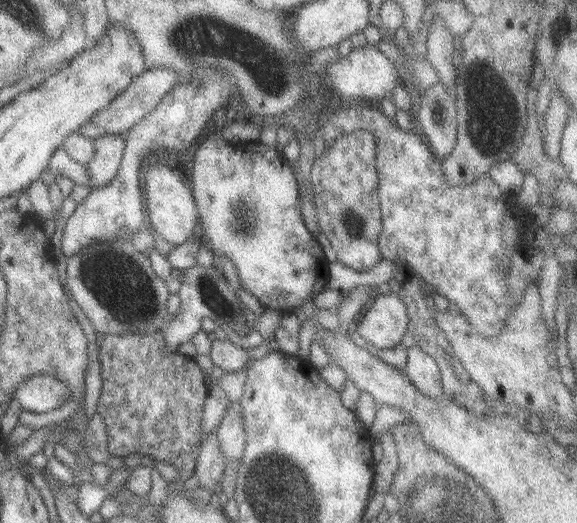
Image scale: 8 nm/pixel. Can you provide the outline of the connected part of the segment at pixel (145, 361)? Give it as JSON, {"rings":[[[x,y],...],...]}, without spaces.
{"rings":[[[160,330],[102,335],[95,332],[102,355],[102,382],[95,411],[104,422],[109,456],[146,455],[176,468],[177,484],[193,475],[201,437],[201,411],[207,394],[193,358],[167,353]]]}

